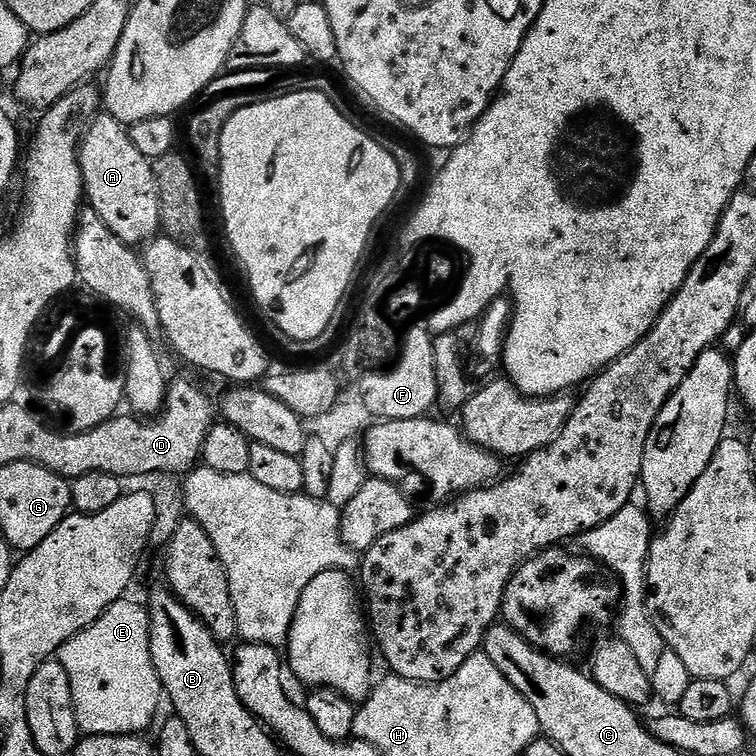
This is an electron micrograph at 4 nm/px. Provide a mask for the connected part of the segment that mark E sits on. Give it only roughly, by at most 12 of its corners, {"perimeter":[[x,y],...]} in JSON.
{"perimeter":[[148,609],[61,646],[81,733],[144,734],[162,689]]}

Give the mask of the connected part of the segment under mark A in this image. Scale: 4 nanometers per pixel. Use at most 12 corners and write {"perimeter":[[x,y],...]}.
{"perimeter":[[97,115],[80,142],[87,203],[122,242],[161,231],[152,161]]}

